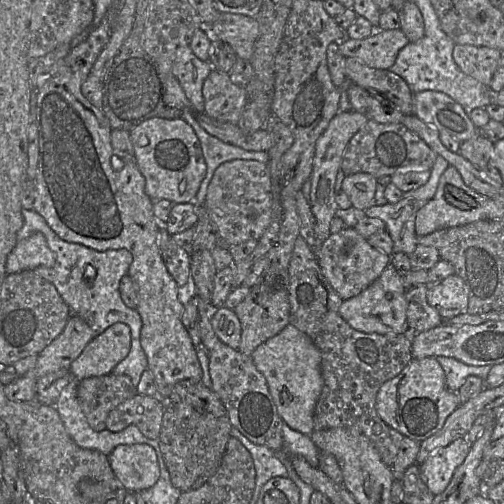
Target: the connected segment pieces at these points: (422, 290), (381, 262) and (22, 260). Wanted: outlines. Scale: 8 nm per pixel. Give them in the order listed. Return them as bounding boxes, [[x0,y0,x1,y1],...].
[[405,285,443,333],[317,227,391,299],[6,233,56,274]]

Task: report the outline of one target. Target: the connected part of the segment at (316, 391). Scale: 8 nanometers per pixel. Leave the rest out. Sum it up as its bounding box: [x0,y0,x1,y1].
[251,324,323,436]

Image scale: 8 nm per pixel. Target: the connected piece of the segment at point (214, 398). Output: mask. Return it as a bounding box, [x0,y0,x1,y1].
[158,382,232,492]

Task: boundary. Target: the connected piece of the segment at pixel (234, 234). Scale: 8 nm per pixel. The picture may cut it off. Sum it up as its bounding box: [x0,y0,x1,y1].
[204,160,273,245]

